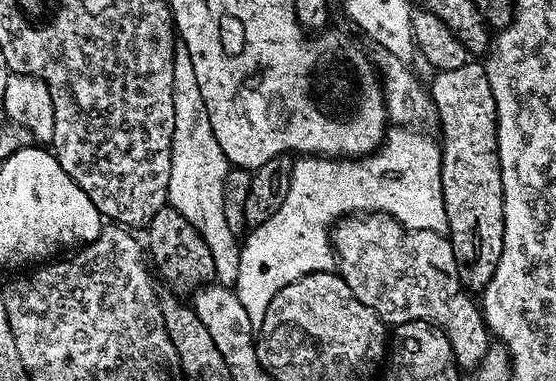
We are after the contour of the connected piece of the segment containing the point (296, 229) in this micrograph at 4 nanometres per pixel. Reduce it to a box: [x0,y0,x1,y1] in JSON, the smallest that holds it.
[233,127,447,329]

